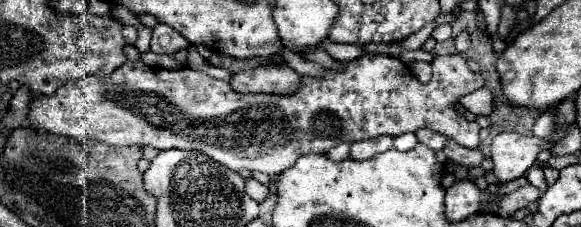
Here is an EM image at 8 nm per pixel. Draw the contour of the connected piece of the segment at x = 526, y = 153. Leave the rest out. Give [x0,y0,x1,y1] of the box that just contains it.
[492,133,550,183]

